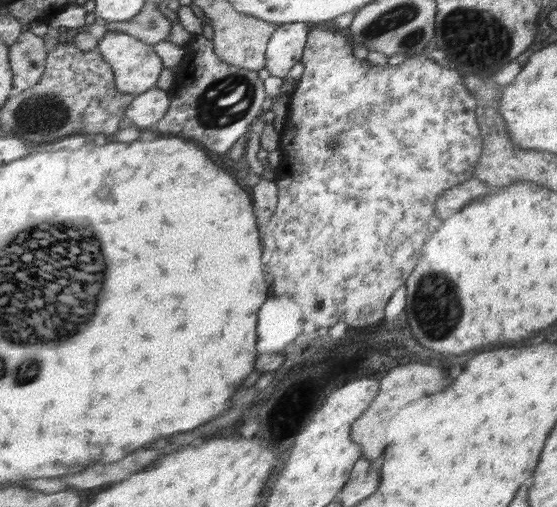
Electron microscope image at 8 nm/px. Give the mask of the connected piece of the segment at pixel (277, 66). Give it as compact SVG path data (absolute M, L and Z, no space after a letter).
M292 22L275 30L266 46L266 68L271 75L283 80L302 59L310 27L306 22Z

